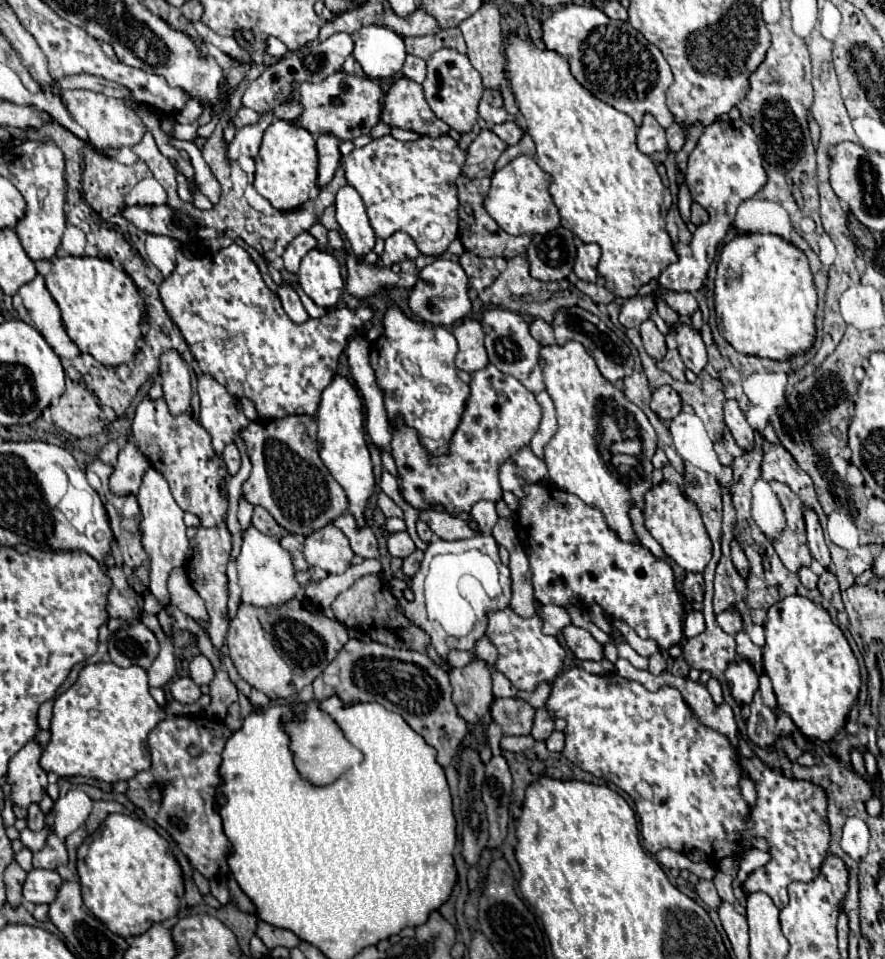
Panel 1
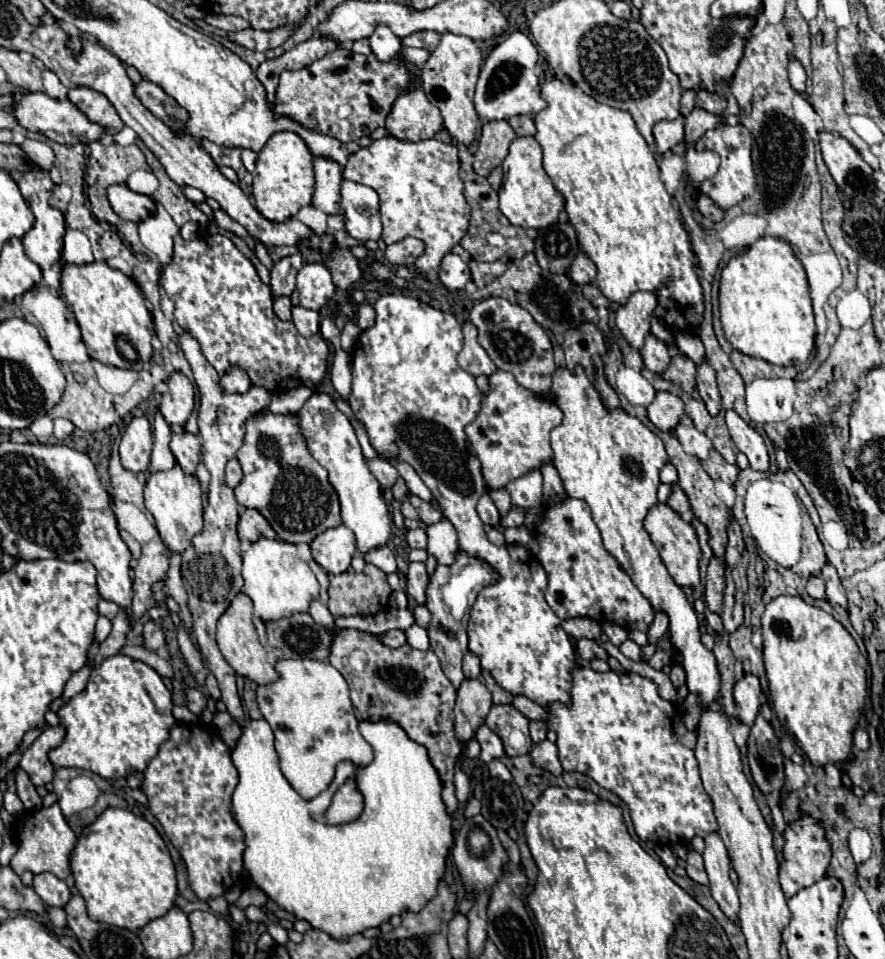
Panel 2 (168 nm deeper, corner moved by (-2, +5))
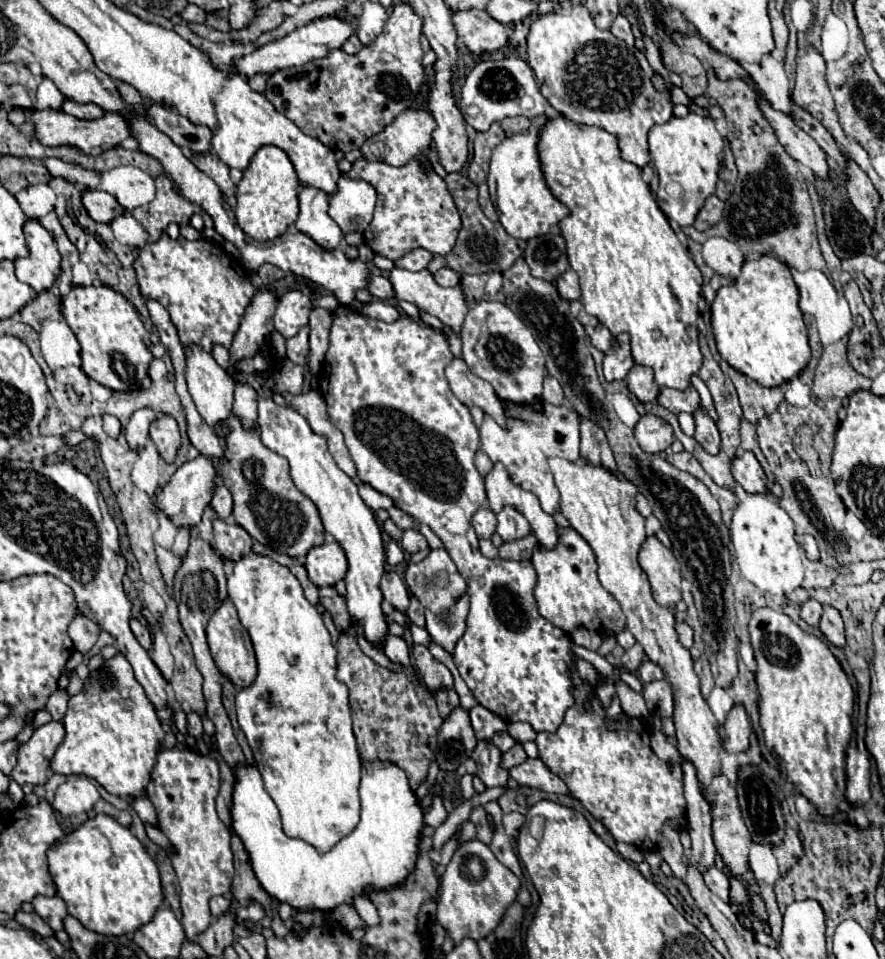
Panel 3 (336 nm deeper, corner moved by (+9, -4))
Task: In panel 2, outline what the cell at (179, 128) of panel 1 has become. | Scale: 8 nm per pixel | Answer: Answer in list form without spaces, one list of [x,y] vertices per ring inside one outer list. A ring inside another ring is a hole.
[[[77,86],[77,88],[69,90],[69,100],[75,106],[79,106],[79,110],[83,110],[91,122],[101,124],[107,132],[113,134],[123,128],[123,122],[121,122],[117,110],[107,100],[107,96],[95,92],[87,86]]]

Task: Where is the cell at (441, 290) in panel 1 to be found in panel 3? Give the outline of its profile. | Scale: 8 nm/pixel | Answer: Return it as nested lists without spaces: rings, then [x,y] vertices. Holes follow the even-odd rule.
[[[442,267],[440,271],[434,273],[434,279],[440,287],[456,287],[460,283],[458,273],[454,273],[450,267]]]

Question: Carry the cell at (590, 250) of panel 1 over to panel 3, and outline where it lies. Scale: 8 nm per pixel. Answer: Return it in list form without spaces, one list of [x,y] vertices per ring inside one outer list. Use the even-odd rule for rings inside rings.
[[[568,269],[560,279],[558,279],[558,293],[572,301],[572,299],[580,299],[580,283],[578,283],[578,275],[576,271]]]

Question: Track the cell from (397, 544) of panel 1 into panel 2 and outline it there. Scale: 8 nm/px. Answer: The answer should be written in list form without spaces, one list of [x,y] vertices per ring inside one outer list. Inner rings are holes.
[[[417,528],[417,530],[409,530],[407,536],[405,536],[409,548],[425,548],[427,546],[427,534],[423,528]]]

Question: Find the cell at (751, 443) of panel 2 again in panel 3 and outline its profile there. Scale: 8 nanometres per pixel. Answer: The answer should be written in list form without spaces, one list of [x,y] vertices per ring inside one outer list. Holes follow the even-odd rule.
[[[744,451],[742,455],[732,459],[732,475],[744,487],[746,493],[766,491],[766,475],[752,451]]]

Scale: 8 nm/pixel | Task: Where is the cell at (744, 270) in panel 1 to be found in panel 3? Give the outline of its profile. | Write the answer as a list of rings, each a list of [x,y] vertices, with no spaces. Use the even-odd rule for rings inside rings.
[[[764,255],[758,261],[744,261],[740,277],[732,285],[718,289],[712,303],[712,331],[720,357],[736,371],[758,381],[764,387],[776,387],[798,375],[810,361],[808,331],[802,311],[798,307],[798,289],[790,275],[790,269],[776,257]]]

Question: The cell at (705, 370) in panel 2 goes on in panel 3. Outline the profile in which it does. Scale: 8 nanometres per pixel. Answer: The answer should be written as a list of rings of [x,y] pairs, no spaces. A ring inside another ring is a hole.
[[[704,407],[694,411],[694,421],[696,421],[696,441],[712,455],[716,455],[720,451],[720,435],[716,429],[716,423],[712,421],[712,417],[708,417],[708,411]]]

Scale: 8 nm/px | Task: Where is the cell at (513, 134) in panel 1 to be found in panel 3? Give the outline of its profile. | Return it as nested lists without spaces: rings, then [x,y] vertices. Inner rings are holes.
[[[510,117],[510,119],[504,119],[500,125],[502,125],[502,129],[506,131],[508,137],[514,137],[518,133],[526,133],[528,131],[530,119],[526,119],[526,117]]]

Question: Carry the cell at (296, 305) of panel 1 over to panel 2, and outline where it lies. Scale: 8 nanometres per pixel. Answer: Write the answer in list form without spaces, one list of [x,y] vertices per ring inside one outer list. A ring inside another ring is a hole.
[[[295,306],[293,308],[293,324],[301,336],[305,336],[305,338],[315,336],[319,332],[319,312]]]

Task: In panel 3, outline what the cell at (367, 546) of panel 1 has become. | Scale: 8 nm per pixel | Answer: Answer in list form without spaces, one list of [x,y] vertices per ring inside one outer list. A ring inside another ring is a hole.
[[[388,571],[382,575],[380,579],[380,591],[384,595],[386,601],[390,601],[396,609],[404,611],[406,613],[406,607],[408,607],[408,589],[404,585],[404,581],[398,577],[396,571]]]

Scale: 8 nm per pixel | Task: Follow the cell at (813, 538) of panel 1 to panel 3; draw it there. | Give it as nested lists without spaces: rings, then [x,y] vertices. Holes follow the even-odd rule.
[[[824,605],[822,617],[820,617],[820,631],[824,633],[824,637],[834,643],[834,645],[844,645],[844,623],[840,613],[832,607],[832,605]]]

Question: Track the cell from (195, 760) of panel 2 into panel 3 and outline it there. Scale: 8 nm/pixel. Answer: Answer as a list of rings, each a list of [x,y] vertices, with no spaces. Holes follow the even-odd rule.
[[[166,749],[158,753],[150,783],[146,785],[146,797],[152,801],[158,817],[158,829],[166,835],[170,849],[166,849],[172,859],[178,883],[180,883],[180,903],[182,903],[182,925],[186,937],[196,941],[196,937],[208,929],[212,917],[208,901],[216,895],[226,895],[234,877],[230,831],[216,815],[216,795],[220,789],[218,763],[200,755],[192,749]]]

